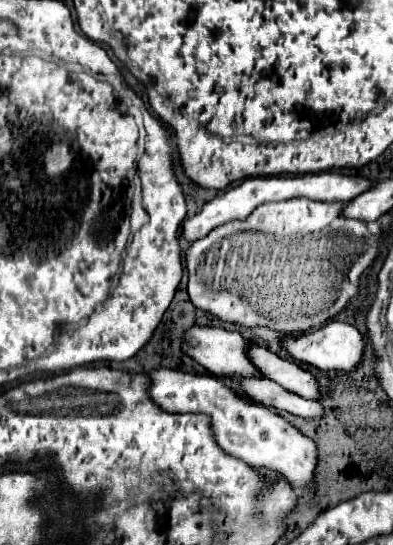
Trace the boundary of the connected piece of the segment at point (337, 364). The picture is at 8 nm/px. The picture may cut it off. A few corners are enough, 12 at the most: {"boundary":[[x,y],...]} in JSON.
{"boundary":[[329,320],[283,346],[319,370],[353,372],[365,350],[355,326]]}

